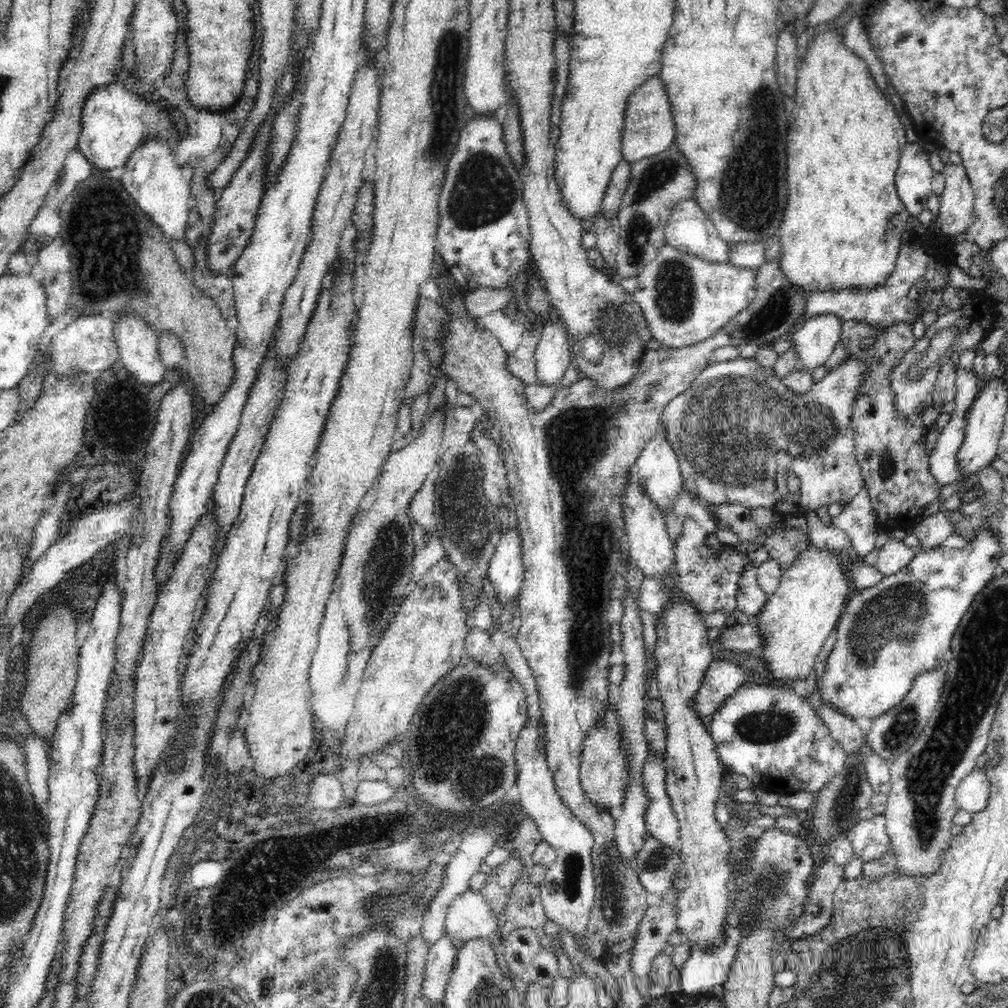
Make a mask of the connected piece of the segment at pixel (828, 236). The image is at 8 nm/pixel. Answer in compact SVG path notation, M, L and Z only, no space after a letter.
M842 28L839 30L830 29L827 32L814 34L814 40L809 43L805 58L797 70L796 105L789 115L788 146L786 146L786 184L787 184L787 205L780 226L780 271L786 281L799 286L802 291L814 295L821 291L840 291L845 289L874 289L886 281L895 270L897 257L901 248L902 234L907 230L907 220L910 216L903 202L898 196L895 187L895 174L899 165L899 156L908 140L906 139L906 126L900 122L896 109L884 97L866 63L862 58L850 52L842 41Z

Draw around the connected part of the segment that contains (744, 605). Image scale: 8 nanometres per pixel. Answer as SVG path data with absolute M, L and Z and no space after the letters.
M748 563L743 568L737 584L737 609L744 612L748 618L754 618L759 610L762 610L768 597L757 583L756 567Z

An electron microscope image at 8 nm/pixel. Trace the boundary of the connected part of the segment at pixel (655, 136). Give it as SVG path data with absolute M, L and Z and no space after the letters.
M659 76L650 77L628 97L622 131L621 156L630 164L664 152L675 142L675 122L665 83Z

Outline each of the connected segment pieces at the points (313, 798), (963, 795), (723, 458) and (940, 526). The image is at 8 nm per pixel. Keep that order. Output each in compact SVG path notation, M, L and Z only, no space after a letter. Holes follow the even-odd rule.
M318 774L308 784L308 799L314 807L337 809L346 802L343 786L335 774Z
M976 767L969 776L960 782L955 801L964 812L974 815L986 808L990 792L991 785L987 775L982 769Z
M739 356L729 362L710 363L709 366L706 366L701 371L701 374L698 374L698 377L694 378L694 382L685 391L670 399L660 420L661 426L666 429L669 444L671 444L673 451L677 453L676 458L681 470L683 488L695 494L695 496L699 496L702 500L706 500L710 507L713 505L719 506L724 504L724 502L738 503L750 511L756 508L766 508L780 516L789 514L806 515L810 512L816 512L820 507L835 504L835 502L838 502L840 505L849 504L850 500L856 497L856 494L862 490L862 486L865 484L858 459L854 454L854 439L850 416L852 416L852 406L854 406L854 400L856 400L856 392L864 383L865 375L868 372L866 362L850 357L840 366L827 373L818 383L814 383L809 393L796 394L782 383L780 379L774 377L774 370L763 368L754 358L745 359ZM788 472L796 474L800 479L801 484L798 492L790 492L786 486Z
M936 512L928 517L923 517L919 525L914 527L911 541L921 544L922 551L940 546L948 536L953 534L953 528L948 520L950 512Z

